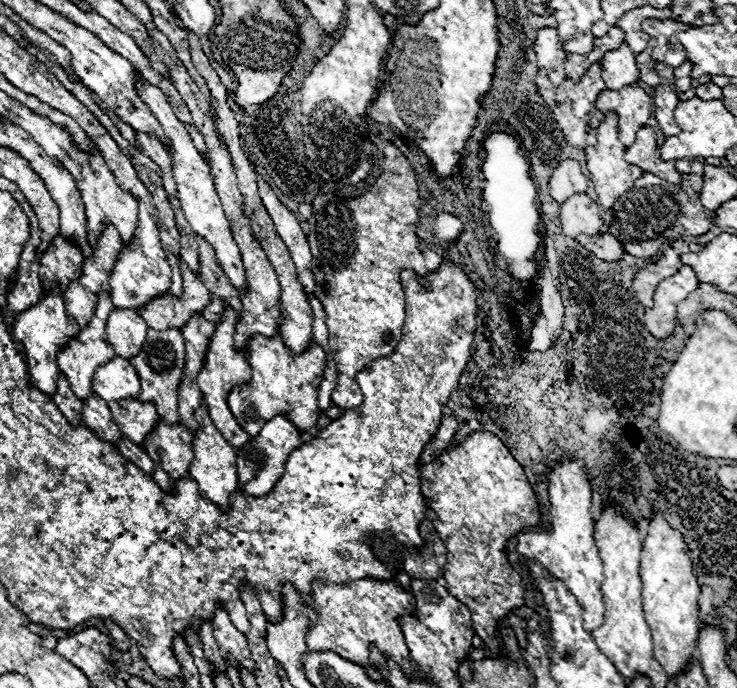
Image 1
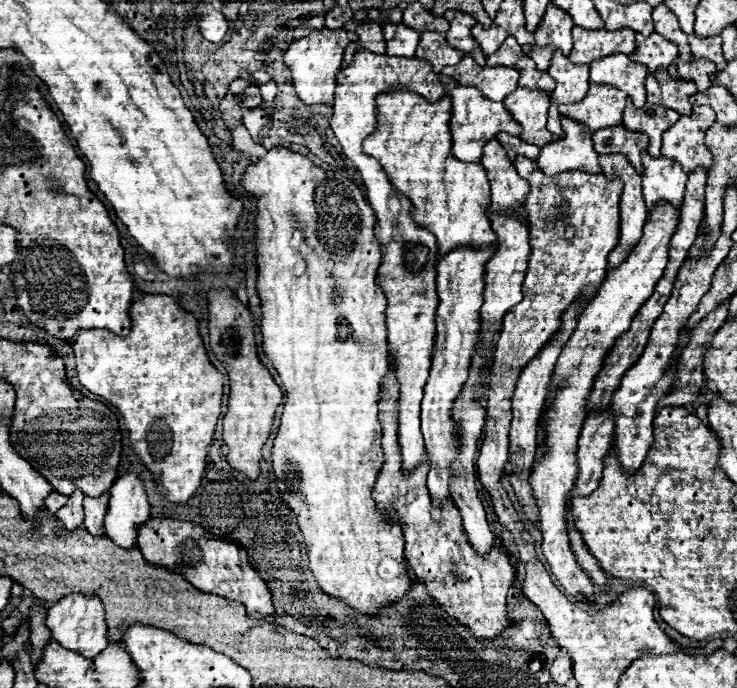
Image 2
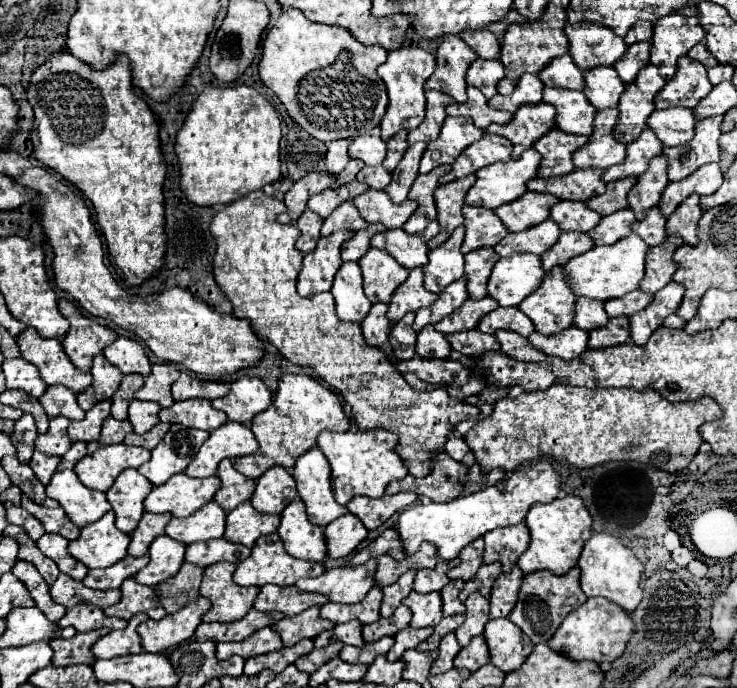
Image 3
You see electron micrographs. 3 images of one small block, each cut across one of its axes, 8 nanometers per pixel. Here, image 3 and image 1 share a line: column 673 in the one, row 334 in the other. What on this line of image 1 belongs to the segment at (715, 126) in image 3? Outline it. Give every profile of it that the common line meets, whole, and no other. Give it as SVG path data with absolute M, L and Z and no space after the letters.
M170 328L164 332L156 332L156 330L148 330L146 334L146 342L144 342L144 350L130 360L132 366L138 370L138 378L140 378L140 402L152 402L156 406L158 416L168 422L168 424L176 424L178 422L178 386L182 380L182 372L184 372L184 364L186 364L186 346L184 346L184 338L180 334L180 330Z

